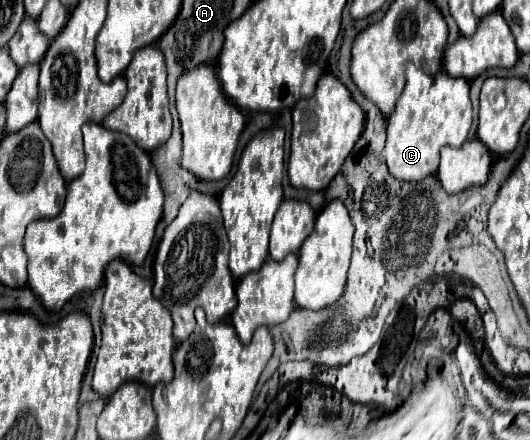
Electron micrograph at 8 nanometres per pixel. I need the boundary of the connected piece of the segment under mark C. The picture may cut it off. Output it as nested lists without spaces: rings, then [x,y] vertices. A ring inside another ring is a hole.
[[[408,64],[406,88],[398,98],[396,110],[392,116],[388,116],[384,158],[390,176],[408,182],[420,182],[428,176],[434,176],[440,164],[440,148],[464,144],[472,124],[472,102],[468,88],[468,80],[452,78],[444,70],[440,70],[436,76],[428,76],[414,64]]]

